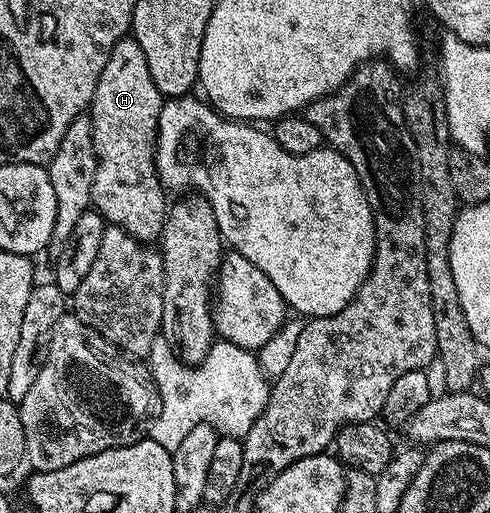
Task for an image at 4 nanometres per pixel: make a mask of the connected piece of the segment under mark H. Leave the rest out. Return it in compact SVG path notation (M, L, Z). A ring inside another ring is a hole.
M131 35L122 37L111 48L109 63L105 63L105 71L101 71L97 91L89 106L93 147L95 157L99 161L97 171L93 175L91 204L108 225L119 225L125 231L129 231L129 235L144 243L155 243L162 238L163 224L169 208L168 194L159 179L159 172L155 169L155 136L159 130L159 116L164 104L163 94L157 91L153 75L149 75L149 63L145 63L145 51L141 51L141 43L137 43Z

